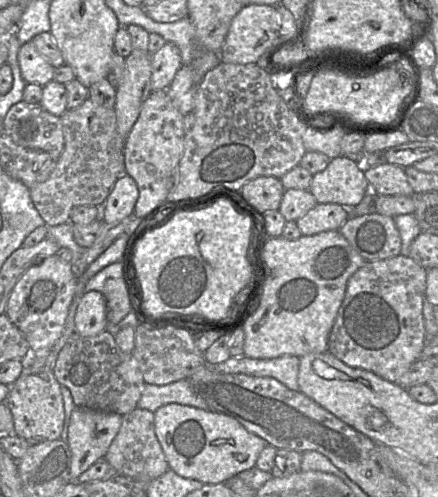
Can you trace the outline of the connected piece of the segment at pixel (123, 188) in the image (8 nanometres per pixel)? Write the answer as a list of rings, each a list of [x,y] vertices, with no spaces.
[[[126,174],[119,178],[100,208],[100,217],[106,226],[115,226],[131,215],[139,197],[139,190],[134,179]]]

